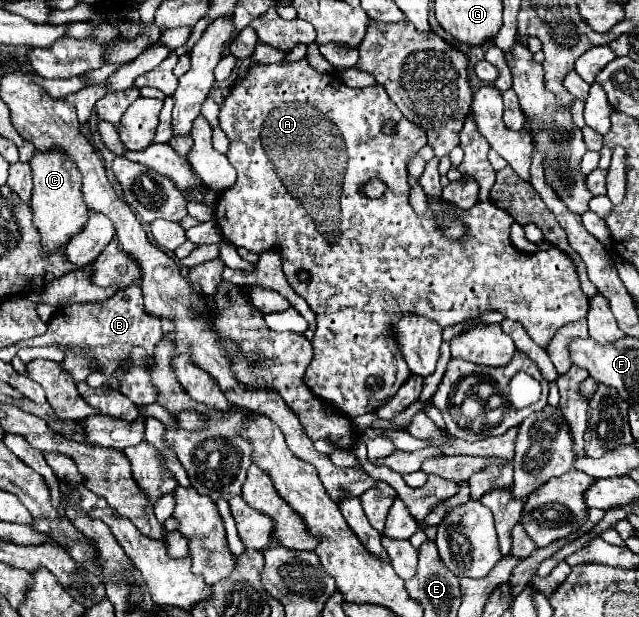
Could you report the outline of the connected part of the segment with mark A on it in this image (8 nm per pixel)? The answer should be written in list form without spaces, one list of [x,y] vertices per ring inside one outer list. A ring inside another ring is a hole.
[[[302,57],[300,61],[280,61],[280,63],[272,63],[272,65],[256,63],[246,71],[244,79],[238,81],[232,87],[232,91],[228,93],[228,97],[222,101],[222,105],[220,105],[220,127],[230,139],[230,151],[228,151],[226,157],[232,163],[232,167],[238,171],[238,179],[234,183],[234,187],[220,193],[218,203],[216,203],[216,213],[214,213],[216,223],[222,229],[224,239],[228,239],[228,243],[232,243],[236,247],[246,247],[246,249],[250,249],[254,253],[262,253],[262,251],[272,249],[272,247],[278,247],[282,251],[282,269],[284,269],[284,275],[286,275],[288,283],[294,287],[294,291],[300,297],[306,299],[306,303],[310,305],[310,309],[316,313],[316,319],[318,319],[318,327],[316,327],[314,339],[312,339],[314,359],[312,359],[312,363],[308,365],[308,369],[304,373],[306,387],[314,395],[318,395],[318,397],[326,399],[328,403],[332,403],[338,411],[342,411],[350,419],[360,417],[364,413],[370,413],[370,411],[386,405],[396,395],[396,391],[402,387],[402,383],[410,377],[410,369],[408,369],[408,365],[406,365],[406,361],[404,361],[404,357],[402,357],[402,353],[400,353],[400,349],[398,349],[398,345],[396,345],[396,341],[392,337],[392,323],[398,319],[400,313],[418,313],[418,315],[434,319],[442,327],[446,327],[446,325],[454,325],[454,323],[460,323],[464,319],[470,319],[470,317],[476,317],[476,315],[480,315],[480,313],[484,313],[488,309],[498,309],[508,319],[520,321],[524,325],[524,329],[528,331],[528,335],[534,339],[534,343],[538,343],[540,347],[546,347],[548,341],[552,339],[552,335],[556,333],[556,329],[560,329],[564,323],[586,317],[588,297],[580,289],[580,281],[578,281],[572,259],[566,253],[562,253],[558,247],[550,247],[550,249],[538,251],[538,253],[520,253],[518,249],[514,249],[514,245],[510,241],[512,217],[506,211],[492,205],[490,201],[476,203],[468,211],[458,209],[458,207],[452,205],[452,211],[468,227],[468,235],[458,239],[458,241],[452,241],[452,239],[444,237],[440,227],[436,225],[436,215],[446,209],[442,203],[430,201],[428,211],[424,215],[416,215],[412,211],[412,207],[408,205],[410,187],[408,187],[408,181],[406,181],[406,165],[426,145],[426,135],[422,133],[422,129],[418,129],[414,123],[410,123],[402,115],[402,111],[396,109],[396,105],[390,101],[390,97],[386,95],[382,85],[372,85],[372,87],[364,87],[364,89],[346,87],[344,81],[338,75],[334,75],[334,73],[318,73],[308,63],[306,57]],[[386,121],[396,121],[394,135],[384,133],[384,123]],[[374,177],[384,181],[388,185],[388,191],[378,199],[368,199],[368,197],[360,195],[358,189],[360,189],[360,185],[364,185],[366,181],[370,181]],[[302,269],[306,269],[306,273],[310,275],[308,281],[298,281],[296,273],[300,273]]]

